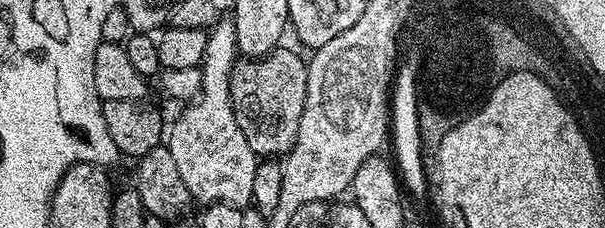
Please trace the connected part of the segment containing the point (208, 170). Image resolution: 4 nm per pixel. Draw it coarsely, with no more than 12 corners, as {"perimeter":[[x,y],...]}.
{"perimeter":[[231,19],[208,30],[200,95],[170,148],[197,202],[252,201],[258,156],[232,106]]}

